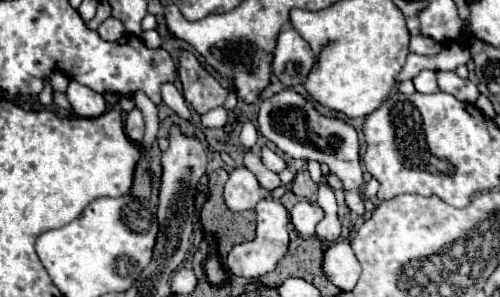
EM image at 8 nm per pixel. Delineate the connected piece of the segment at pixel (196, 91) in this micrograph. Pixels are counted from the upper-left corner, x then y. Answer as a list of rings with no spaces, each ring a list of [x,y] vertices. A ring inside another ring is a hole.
[[[185,52],[183,58],[185,62],[179,62],[179,78],[183,84],[185,100],[199,114],[223,106],[229,96],[229,90],[221,88],[221,84],[209,72],[205,72],[191,52]]]

